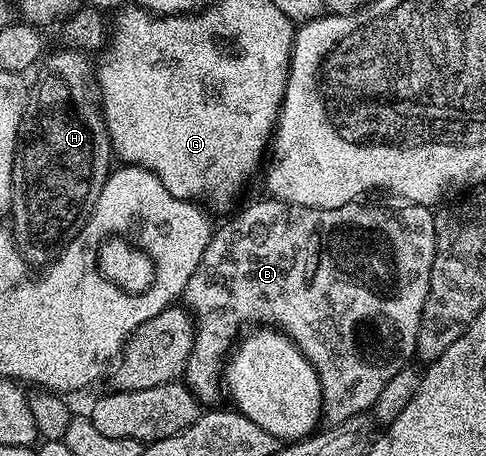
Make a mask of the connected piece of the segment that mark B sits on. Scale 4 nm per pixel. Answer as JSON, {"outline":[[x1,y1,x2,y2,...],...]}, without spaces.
{"outline":[[263,198,257,204,244,208,233,220,217,227,212,233,210,242,202,254,202,262,198,262,198,270,190,278,182,297,183,303,190,309,190,315,196,330,196,340,191,348,190,358,185,368,184,382,201,403,214,401,222,394,221,376,226,357,233,347,234,341,241,335,240,324,248,326,271,326,296,343,298,350,310,363,320,379,320,398,322,416,329,425,346,422,346,418,365,415,378,402,378,394,382,394,386,382,398,374,398,370,409,367,416,356,416,335,420,329,422,306,428,297,430,286,430,270,434,266,434,212,431,207,422,204,408,204,404,208,375,208,372,204,353,202,343,204,340,208,307,208,297,204,287,204,284,200]]}

